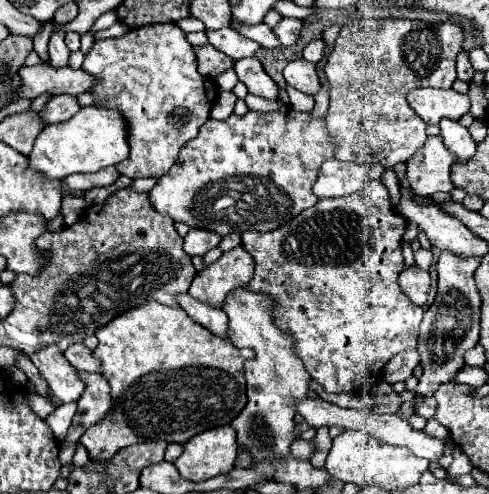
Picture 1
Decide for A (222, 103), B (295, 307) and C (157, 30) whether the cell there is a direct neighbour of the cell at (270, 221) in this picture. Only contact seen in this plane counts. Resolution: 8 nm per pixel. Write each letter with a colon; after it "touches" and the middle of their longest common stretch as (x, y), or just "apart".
A: touches (221, 119)
B: touches (281, 225)
C: touches (182, 147)

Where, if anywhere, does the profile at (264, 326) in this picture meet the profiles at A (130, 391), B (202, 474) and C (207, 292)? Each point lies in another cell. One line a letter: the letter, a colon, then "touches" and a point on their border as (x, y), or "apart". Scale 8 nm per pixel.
A: touches (244, 375)
B: touches (235, 436)
C: touches (227, 295)

